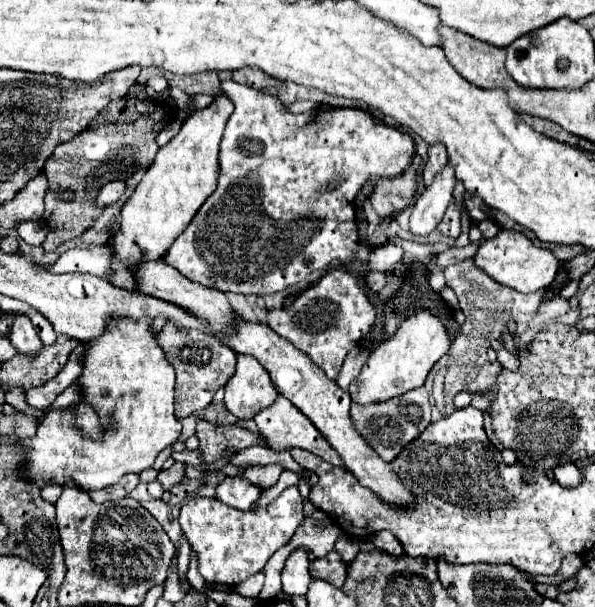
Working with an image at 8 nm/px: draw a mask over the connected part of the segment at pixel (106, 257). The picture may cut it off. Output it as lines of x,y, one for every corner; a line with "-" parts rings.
94,244
88,248
72,248
72,250
64,252
46,270
54,272
54,274
84,272
84,274
92,274
92,276
98,276
98,278
104,278
110,282
114,276
112,262
114,262
112,248
106,244

